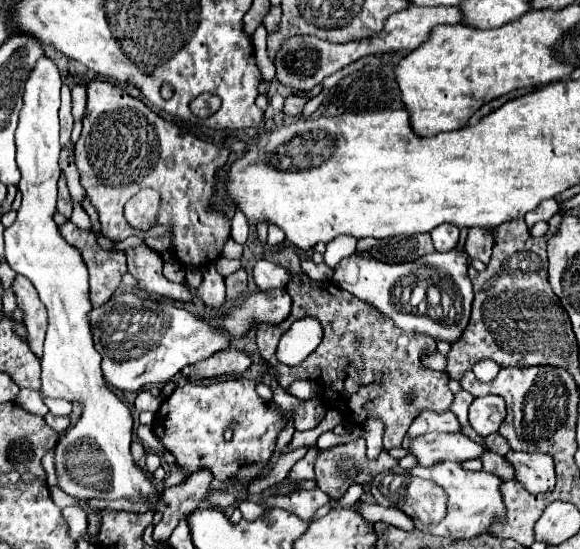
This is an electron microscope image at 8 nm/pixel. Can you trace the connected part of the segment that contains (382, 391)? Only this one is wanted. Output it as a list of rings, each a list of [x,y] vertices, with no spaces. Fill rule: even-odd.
[[[285,247],[277,253],[267,253],[265,257],[277,265],[287,267],[293,275],[287,287],[287,293],[293,297],[291,315],[275,327],[257,327],[259,353],[275,371],[279,371],[281,387],[289,387],[289,383],[297,379],[309,379],[321,385],[323,395],[333,407],[343,413],[345,421],[351,419],[353,423],[361,425],[371,417],[381,419],[385,423],[383,445],[387,451],[401,447],[409,423],[413,421],[413,415],[417,415],[419,409],[429,407],[437,413],[449,411],[449,403],[453,401],[453,393],[447,387],[449,377],[443,371],[425,369],[419,359],[421,353],[437,351],[435,341],[429,335],[407,335],[403,329],[395,327],[389,317],[373,311],[373,307],[365,307],[365,303],[341,291],[335,283],[311,281],[307,275],[303,275],[301,259],[291,247]],[[303,317],[319,319],[323,327],[323,341],[303,363],[287,367],[275,357],[277,343],[281,335],[291,327],[291,323]],[[407,393],[415,393],[415,399],[411,403],[407,401]]]

